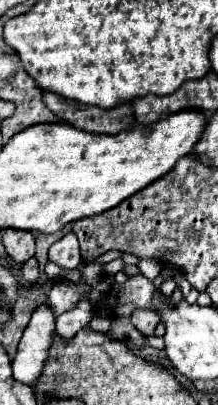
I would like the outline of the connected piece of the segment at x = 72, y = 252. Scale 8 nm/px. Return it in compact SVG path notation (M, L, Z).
M67 233L63 239L51 245L49 249L49 261L57 263L61 269L77 269L81 265L81 253L79 253L79 241L75 233Z

